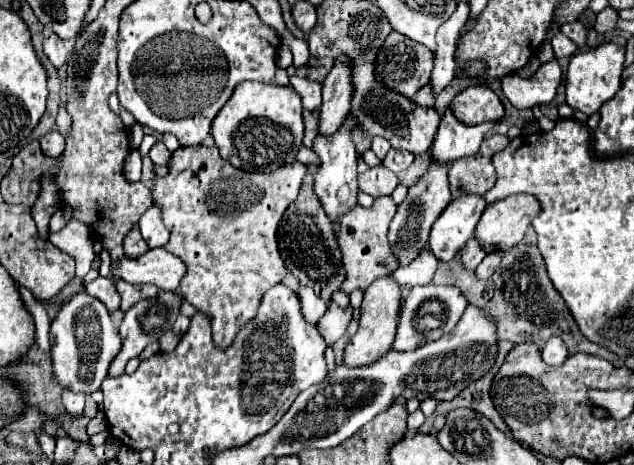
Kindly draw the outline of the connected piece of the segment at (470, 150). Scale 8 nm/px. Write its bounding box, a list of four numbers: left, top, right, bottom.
[431,110,495,166]

